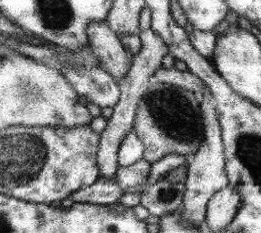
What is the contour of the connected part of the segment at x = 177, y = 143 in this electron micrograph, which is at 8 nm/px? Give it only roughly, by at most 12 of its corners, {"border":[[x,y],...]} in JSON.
{"border":[[151,82],[134,130],[145,161],[190,158],[205,137],[193,92]]}

